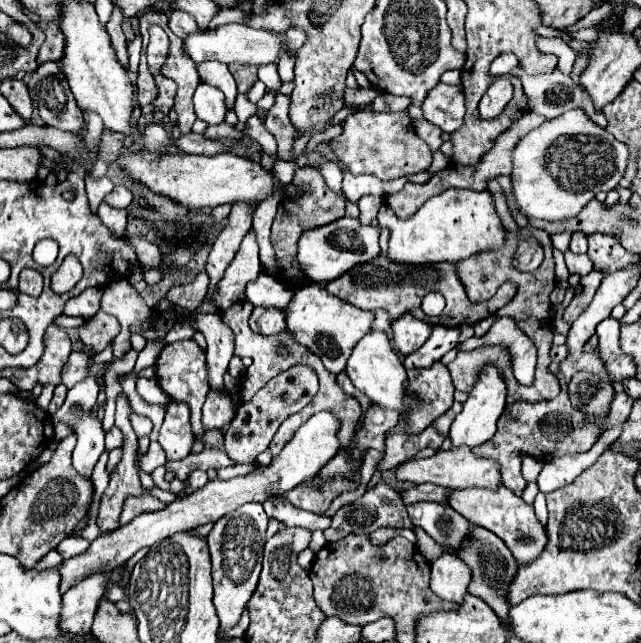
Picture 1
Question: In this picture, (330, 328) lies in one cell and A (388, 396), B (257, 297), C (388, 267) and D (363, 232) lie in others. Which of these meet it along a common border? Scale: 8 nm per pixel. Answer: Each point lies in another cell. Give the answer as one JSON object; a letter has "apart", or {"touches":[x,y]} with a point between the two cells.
{"A":{"touches":[354,347]},"B":{"touches":[290,301]},"C":{"touches":[347,301]},"D":{"touches":[313,282]}}

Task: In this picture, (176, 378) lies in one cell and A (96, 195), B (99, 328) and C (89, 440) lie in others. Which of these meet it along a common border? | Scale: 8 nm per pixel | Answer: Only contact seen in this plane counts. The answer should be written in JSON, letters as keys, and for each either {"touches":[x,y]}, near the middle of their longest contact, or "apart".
{"A":"apart","B":"apart","C":"apart"}

